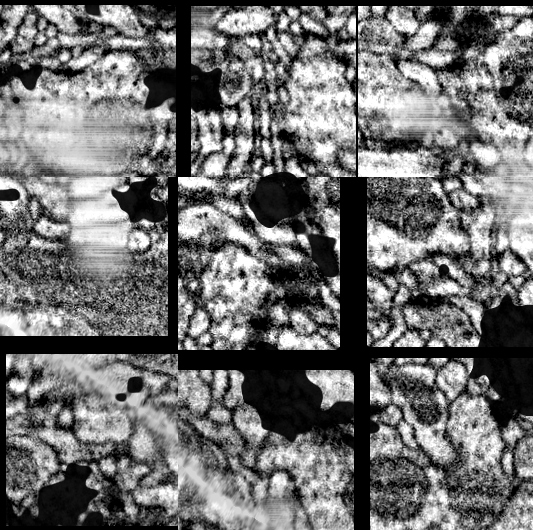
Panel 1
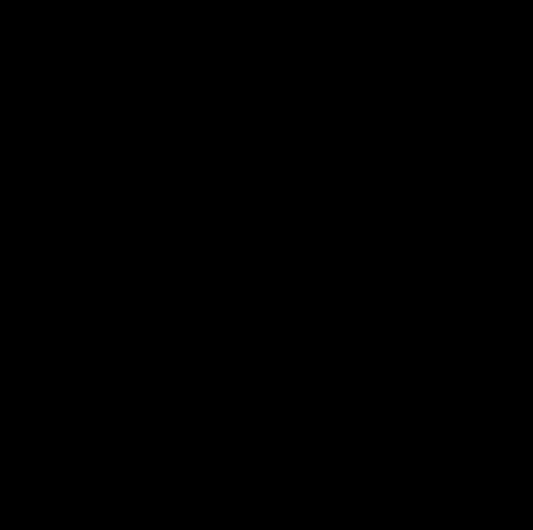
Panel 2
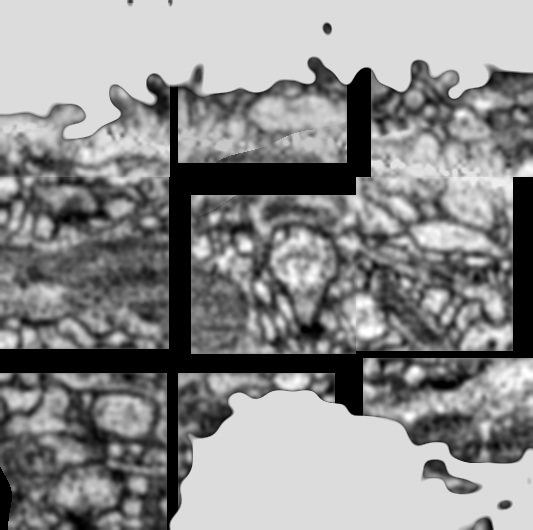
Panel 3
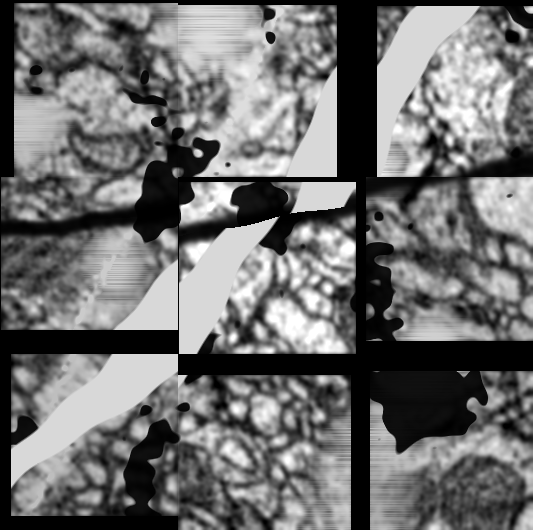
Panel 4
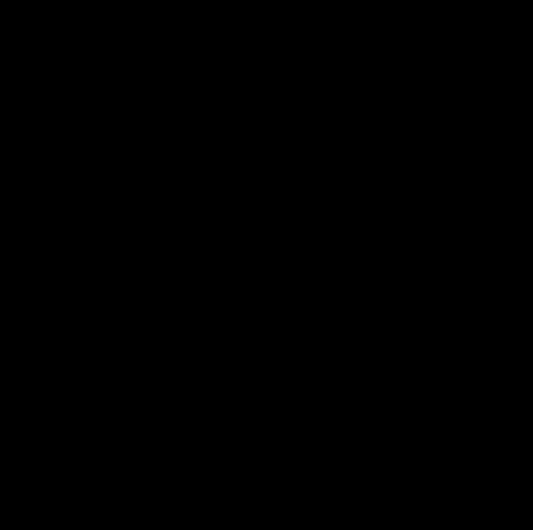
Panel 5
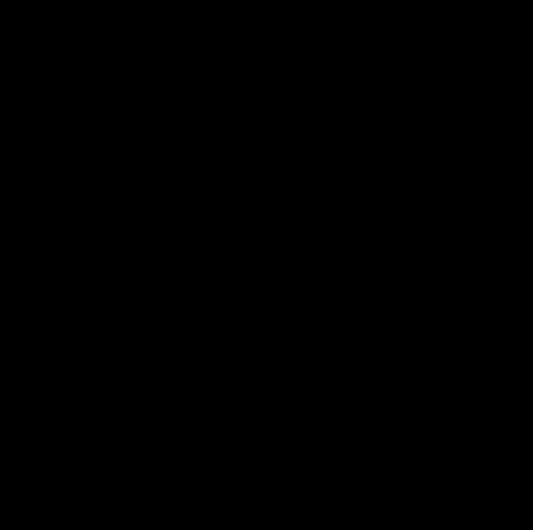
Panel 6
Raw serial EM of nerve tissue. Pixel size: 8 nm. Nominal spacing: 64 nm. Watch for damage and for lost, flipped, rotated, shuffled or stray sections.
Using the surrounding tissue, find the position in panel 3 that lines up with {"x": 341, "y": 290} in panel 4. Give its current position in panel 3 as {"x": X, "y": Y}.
{"x": 375, "y": 260}

